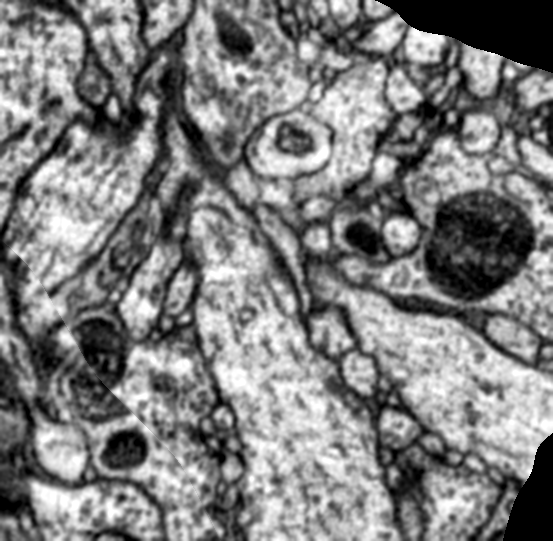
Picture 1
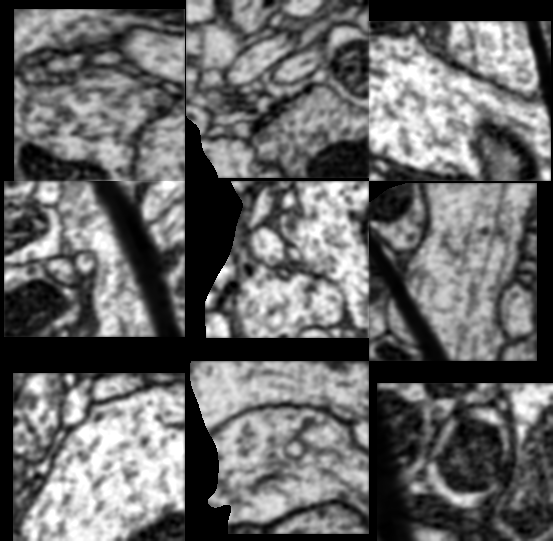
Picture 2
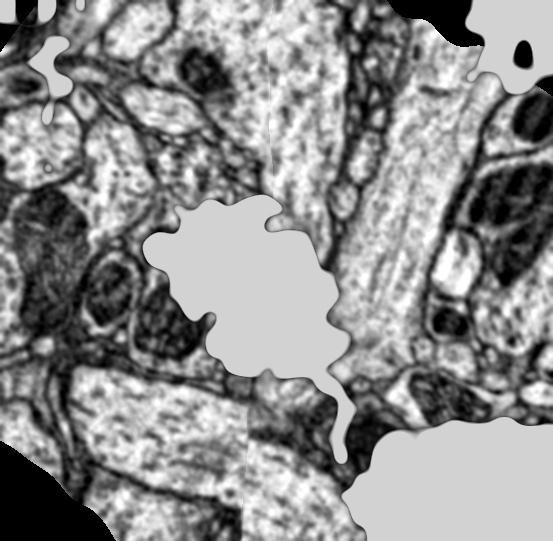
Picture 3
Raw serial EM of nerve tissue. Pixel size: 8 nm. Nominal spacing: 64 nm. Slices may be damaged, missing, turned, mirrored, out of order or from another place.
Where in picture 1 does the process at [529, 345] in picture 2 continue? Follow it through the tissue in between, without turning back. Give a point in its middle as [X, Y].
[327, 334]

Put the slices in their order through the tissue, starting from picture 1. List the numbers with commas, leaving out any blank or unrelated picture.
1, 3, 2

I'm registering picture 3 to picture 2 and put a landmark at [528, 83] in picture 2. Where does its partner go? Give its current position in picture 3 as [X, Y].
[229, 385]

